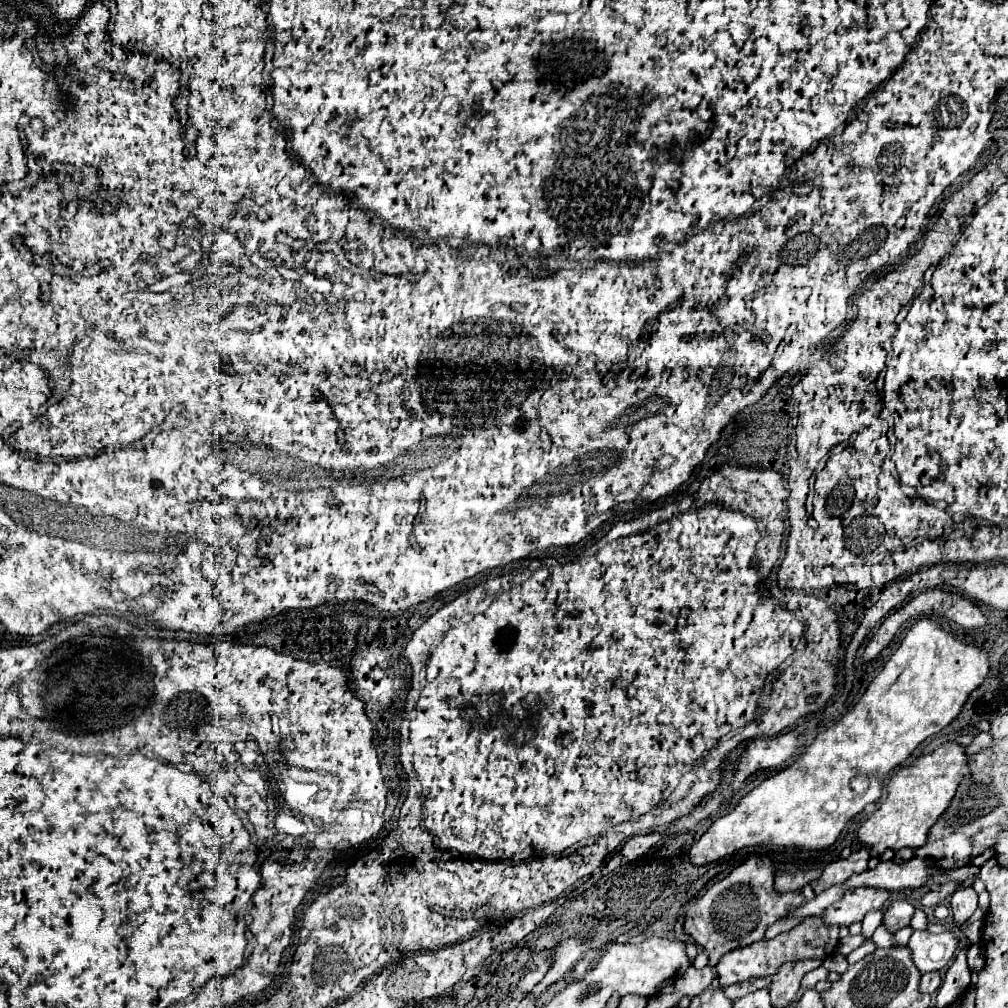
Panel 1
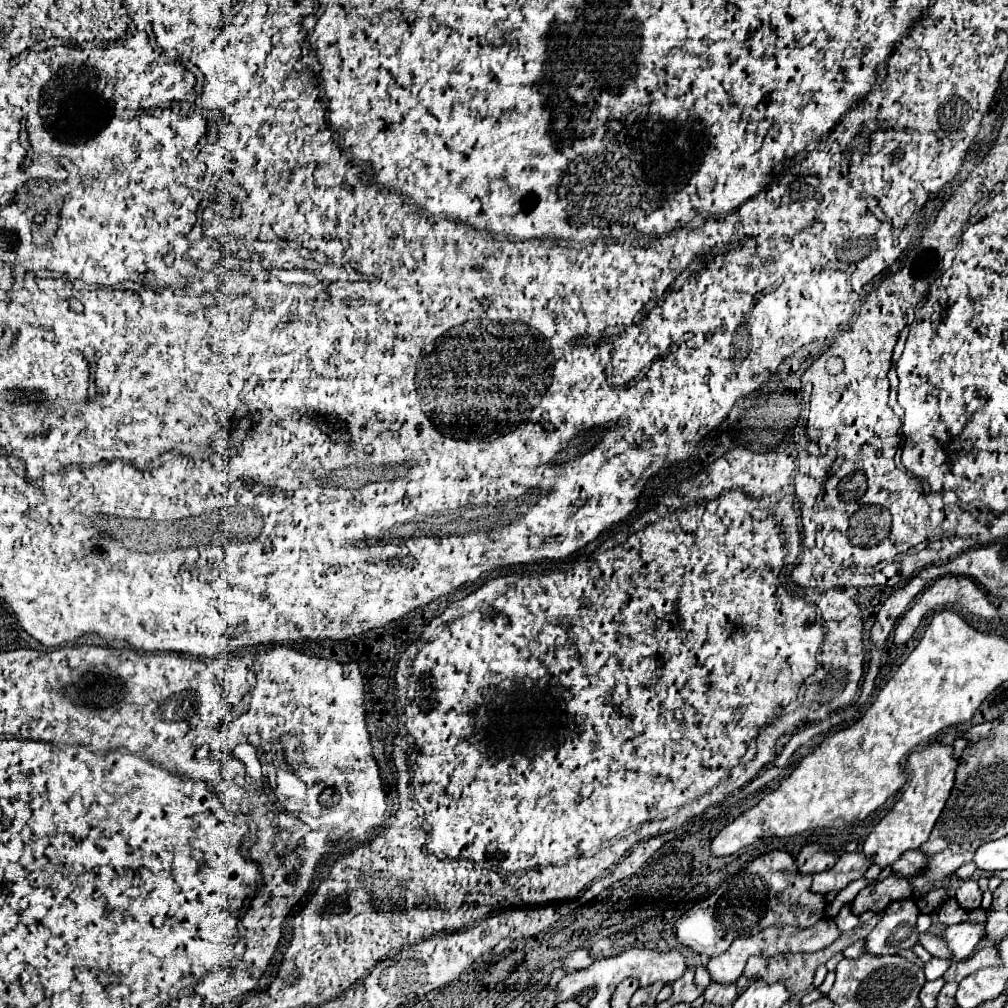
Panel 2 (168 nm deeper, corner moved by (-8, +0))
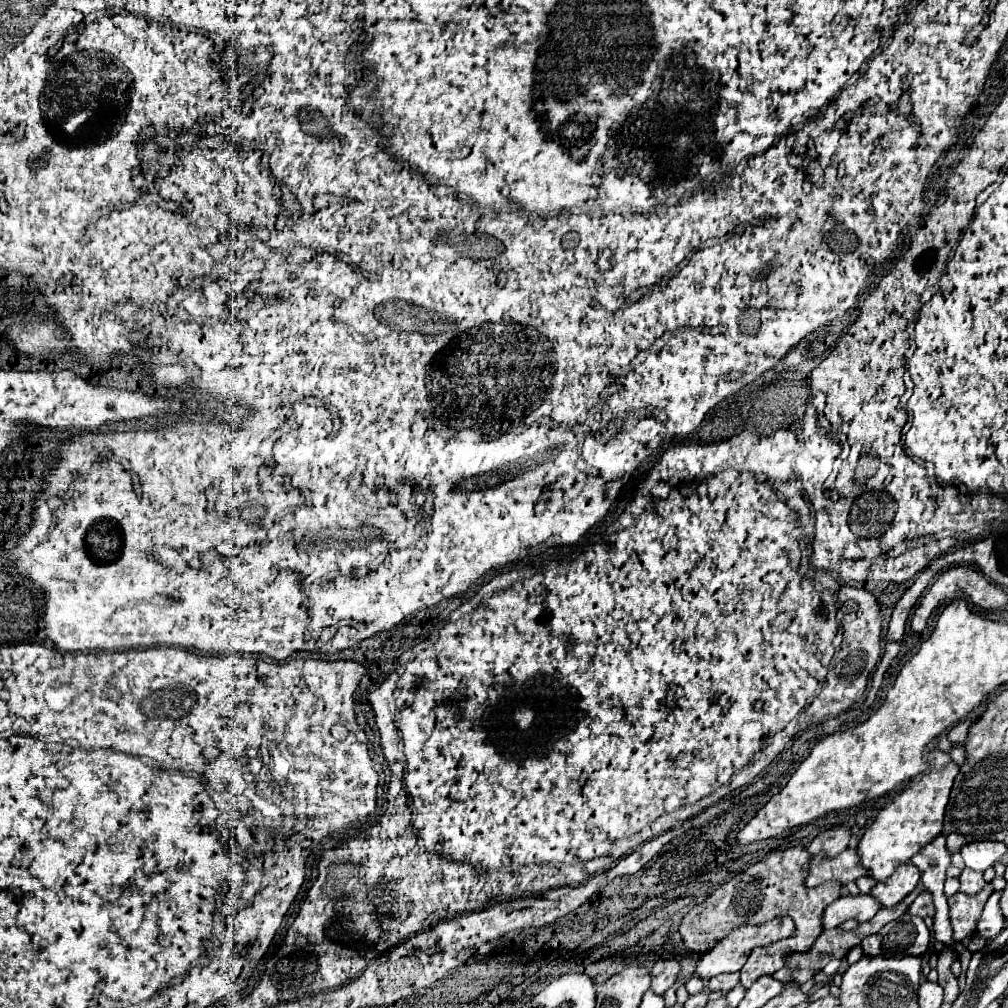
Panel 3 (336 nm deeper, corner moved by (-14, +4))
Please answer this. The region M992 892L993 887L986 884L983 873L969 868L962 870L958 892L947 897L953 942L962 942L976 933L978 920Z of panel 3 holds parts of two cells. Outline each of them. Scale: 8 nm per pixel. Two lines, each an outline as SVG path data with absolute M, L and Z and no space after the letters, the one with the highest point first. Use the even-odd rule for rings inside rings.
M964 868L959 876L959 890L969 897L980 893L987 886L983 873Z
M987 884L980 893L973 897L965 895L960 890L951 897L947 897L953 942L962 942L964 938L976 933L978 920L992 892L994 892L993 887Z

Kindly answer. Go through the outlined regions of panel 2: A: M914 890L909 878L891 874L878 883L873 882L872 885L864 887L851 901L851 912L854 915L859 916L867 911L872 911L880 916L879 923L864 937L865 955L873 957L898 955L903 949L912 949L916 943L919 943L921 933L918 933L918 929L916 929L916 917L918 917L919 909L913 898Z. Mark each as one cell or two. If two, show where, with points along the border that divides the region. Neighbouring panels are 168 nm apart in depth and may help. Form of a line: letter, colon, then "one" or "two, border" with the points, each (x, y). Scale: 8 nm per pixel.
A: two, border (912, 898), (894, 900), (878, 914)

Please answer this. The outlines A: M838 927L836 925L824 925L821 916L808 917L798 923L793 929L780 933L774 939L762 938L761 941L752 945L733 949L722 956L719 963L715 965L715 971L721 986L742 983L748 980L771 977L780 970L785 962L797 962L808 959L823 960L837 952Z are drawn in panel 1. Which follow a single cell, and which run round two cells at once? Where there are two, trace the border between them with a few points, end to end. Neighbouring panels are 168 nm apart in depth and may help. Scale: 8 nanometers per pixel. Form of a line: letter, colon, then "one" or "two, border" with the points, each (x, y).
A: one

